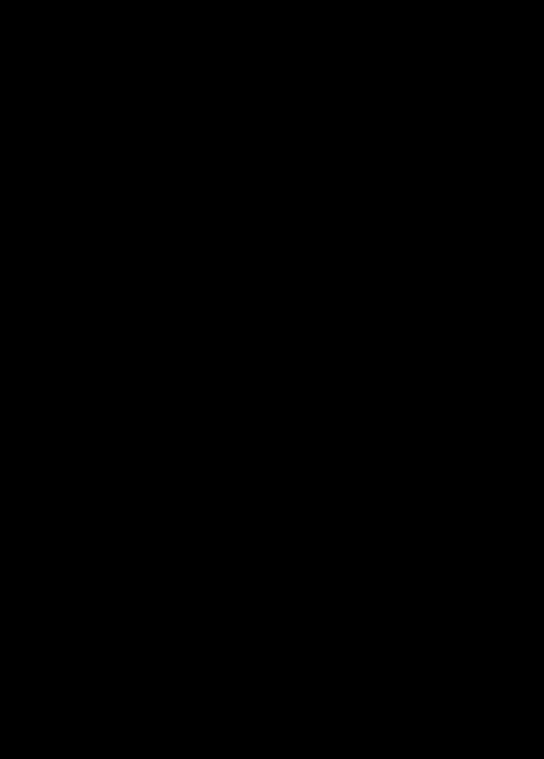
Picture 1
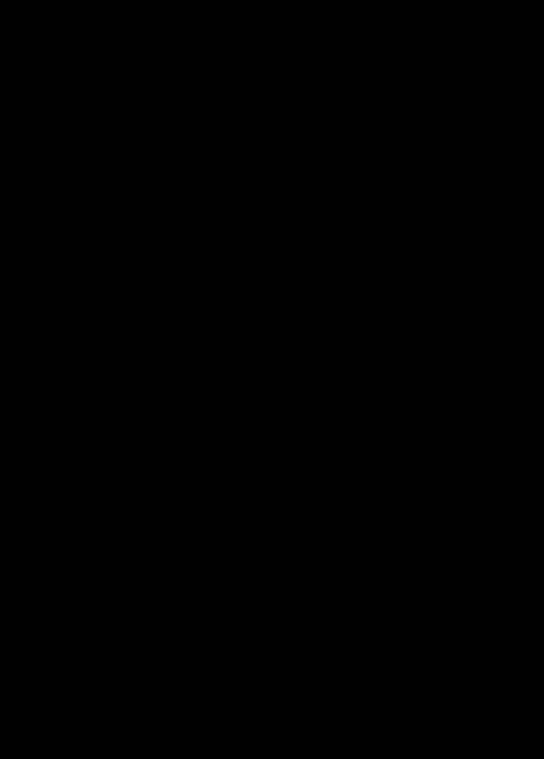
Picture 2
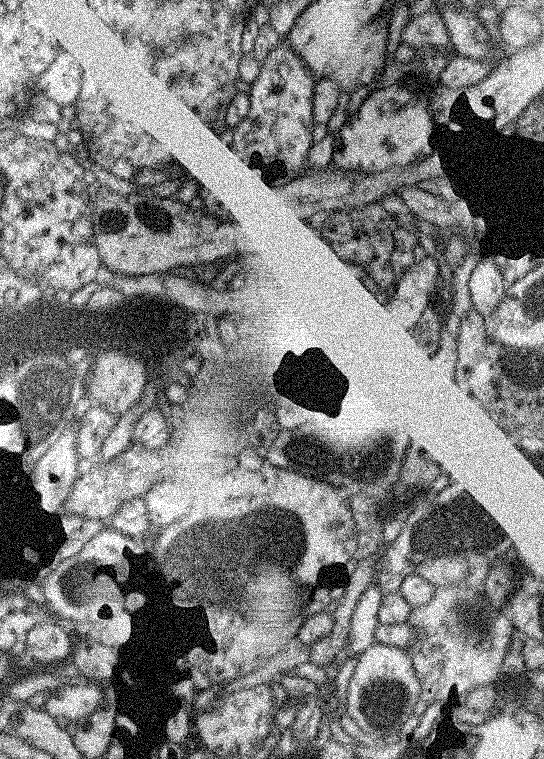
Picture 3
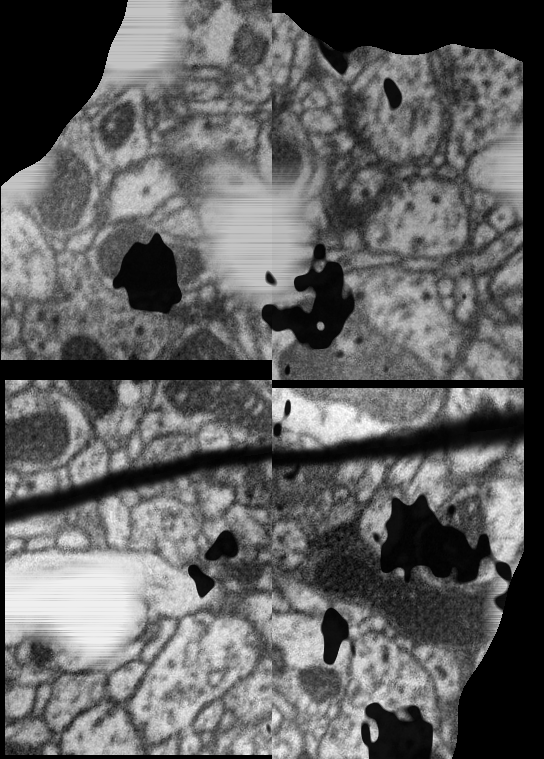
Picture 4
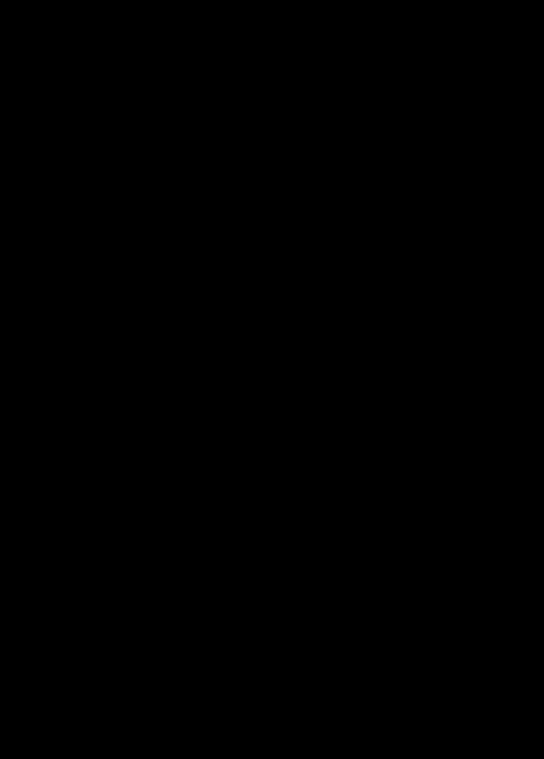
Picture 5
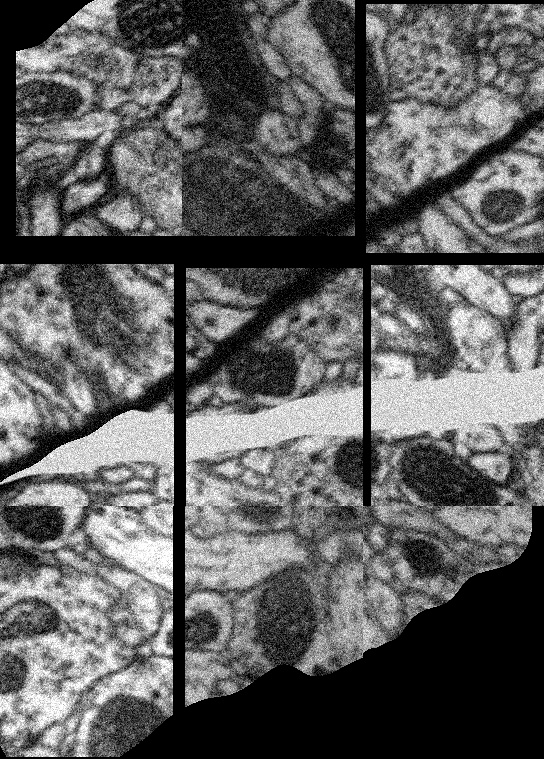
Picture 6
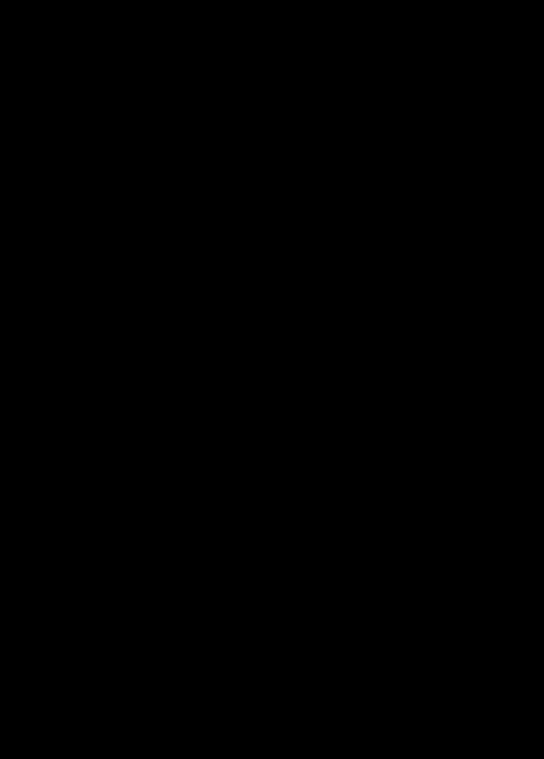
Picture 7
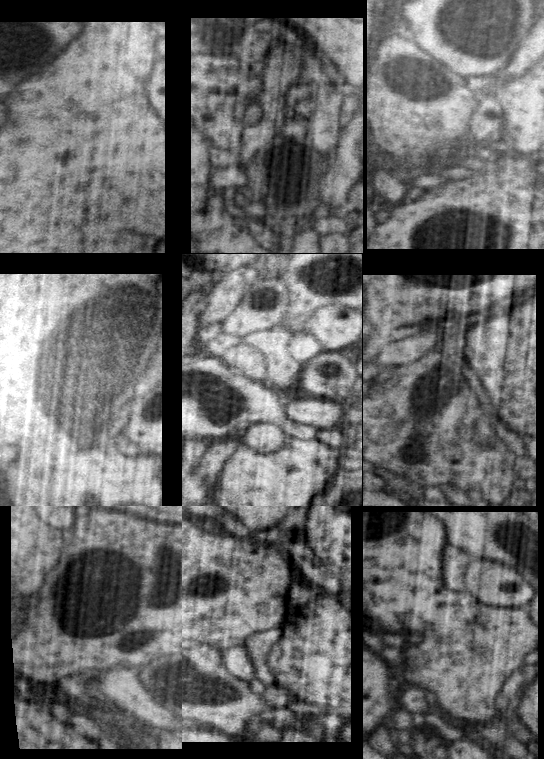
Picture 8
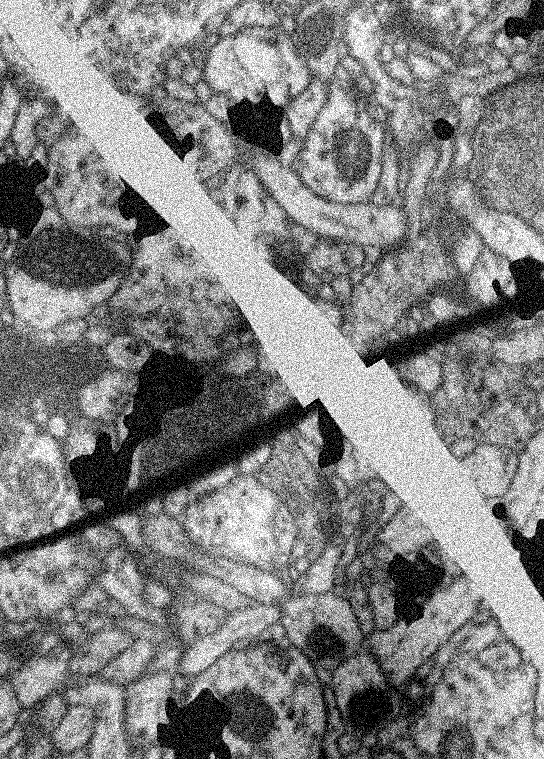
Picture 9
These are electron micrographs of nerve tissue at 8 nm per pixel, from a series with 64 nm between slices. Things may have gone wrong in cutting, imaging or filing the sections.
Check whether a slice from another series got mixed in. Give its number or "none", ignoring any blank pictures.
8

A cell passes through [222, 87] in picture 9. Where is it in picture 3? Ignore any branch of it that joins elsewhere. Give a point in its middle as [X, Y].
[323, 36]

